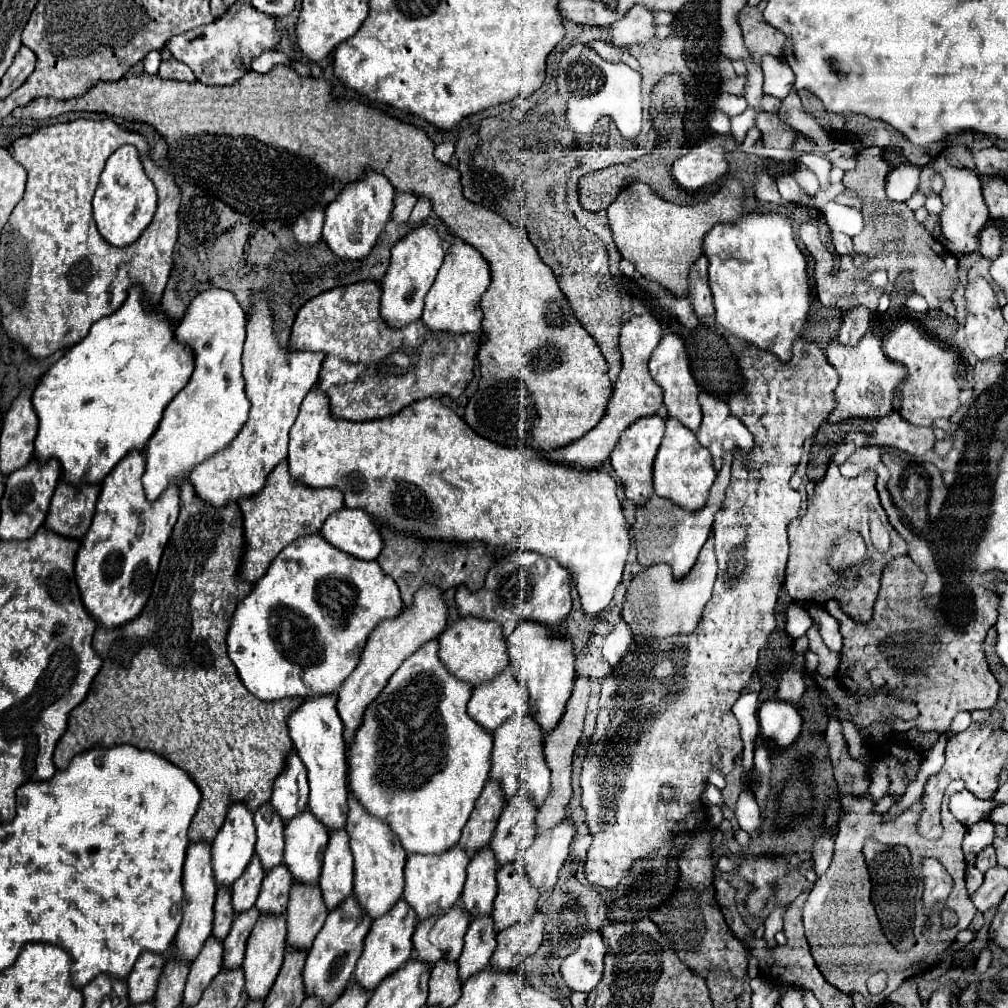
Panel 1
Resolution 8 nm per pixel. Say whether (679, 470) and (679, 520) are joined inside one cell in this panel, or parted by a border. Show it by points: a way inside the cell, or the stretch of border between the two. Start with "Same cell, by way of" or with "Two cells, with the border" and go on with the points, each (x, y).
Two cells, with the border (654, 494), (670, 499), (671, 502), (683, 507), (683, 510), (699, 511), (702, 507), (706, 506), (710, 489), (717, 477), (717, 472)

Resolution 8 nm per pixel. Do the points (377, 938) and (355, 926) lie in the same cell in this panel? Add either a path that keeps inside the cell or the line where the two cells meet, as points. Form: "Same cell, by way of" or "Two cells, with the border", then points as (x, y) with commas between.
Two cells, with the border (352, 983), (356, 963), (362, 956), (364, 939), (373, 922)

